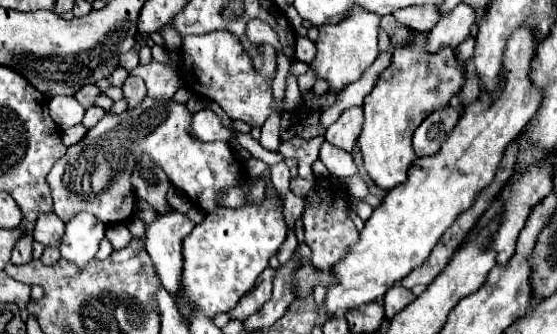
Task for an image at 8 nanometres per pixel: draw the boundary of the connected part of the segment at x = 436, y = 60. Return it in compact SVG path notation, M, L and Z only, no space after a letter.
M413 31L411 39L405 45L399 45L393 49L393 57L391 57L391 65L379 75L373 91L365 97L365 123L363 123L363 131L359 135L359 147L363 153L363 163L365 169L369 173L369 177L385 191L393 189L395 185L403 183L407 179L407 171L413 165L415 151L411 145L411 137L413 131L421 125L421 121L427 117L427 113L433 113L437 107L443 107L449 103L449 99L453 95L457 95L465 83L465 67L463 63L457 59L455 49L441 49L439 53L423 53L423 37L427 33L421 31Z

